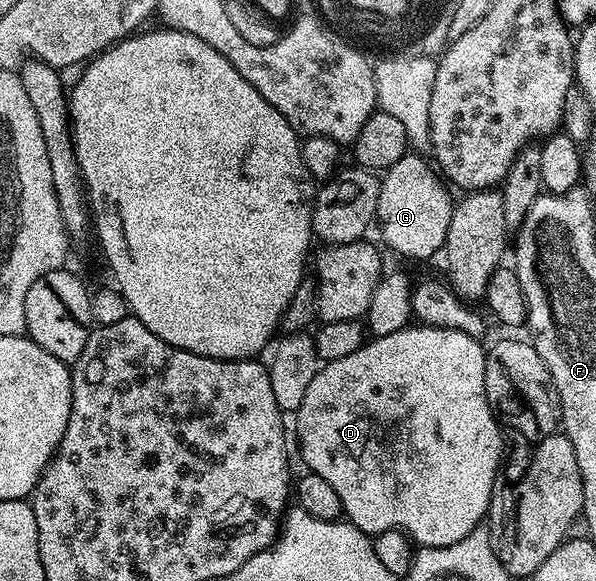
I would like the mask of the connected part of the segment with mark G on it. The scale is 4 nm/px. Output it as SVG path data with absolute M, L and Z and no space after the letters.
M408 153L403 155L396 165L384 172L380 180L378 193L378 213L376 220L381 225L384 241L397 253L411 259L427 259L444 248L447 229L451 221L454 198L451 199L450 188L444 183L442 176L419 155Z

